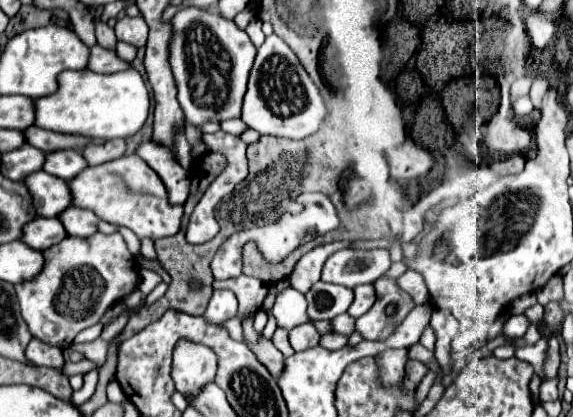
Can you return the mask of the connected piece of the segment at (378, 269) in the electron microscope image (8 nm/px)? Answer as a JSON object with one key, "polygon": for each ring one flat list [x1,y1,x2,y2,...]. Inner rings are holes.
{"polygon":[[342,249,328,257,322,269,322,281,338,283,354,289,356,285,374,283,378,277,388,271,388,253,376,255,368,249]]}

